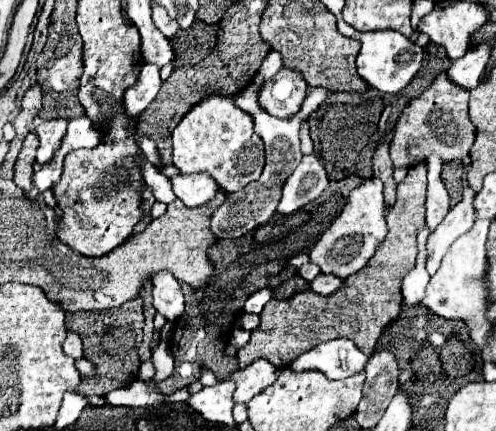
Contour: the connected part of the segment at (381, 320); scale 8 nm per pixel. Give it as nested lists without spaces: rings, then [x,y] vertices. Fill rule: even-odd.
[[[418,163],[418,167],[410,167],[406,179],[398,183],[396,205],[386,213],[386,239],[368,261],[368,265],[362,271],[350,275],[336,293],[318,295],[314,291],[302,291],[290,299],[270,299],[260,313],[260,329],[251,331],[250,340],[236,355],[238,365],[246,367],[256,359],[268,359],[274,367],[284,369],[290,361],[310,351],[318,343],[338,337],[352,339],[362,353],[372,355],[382,331],[402,311],[404,297],[400,283],[416,263],[416,233],[424,225],[426,187],[426,165]]]

